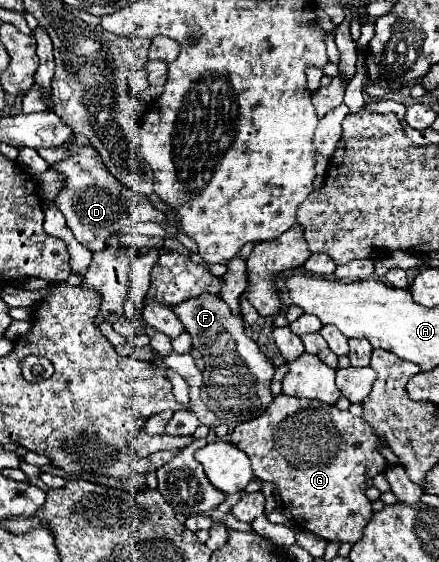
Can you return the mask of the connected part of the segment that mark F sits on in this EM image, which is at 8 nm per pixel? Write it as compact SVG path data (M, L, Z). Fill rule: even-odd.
M200 293L194 299L186 299L172 307L184 325L184 331L192 335L192 347L202 353L206 363L204 383L200 395L210 411L222 423L242 423L254 419L266 411L274 395L270 391L274 377L274 363L268 359L260 347L244 333L244 319L218 297Z

